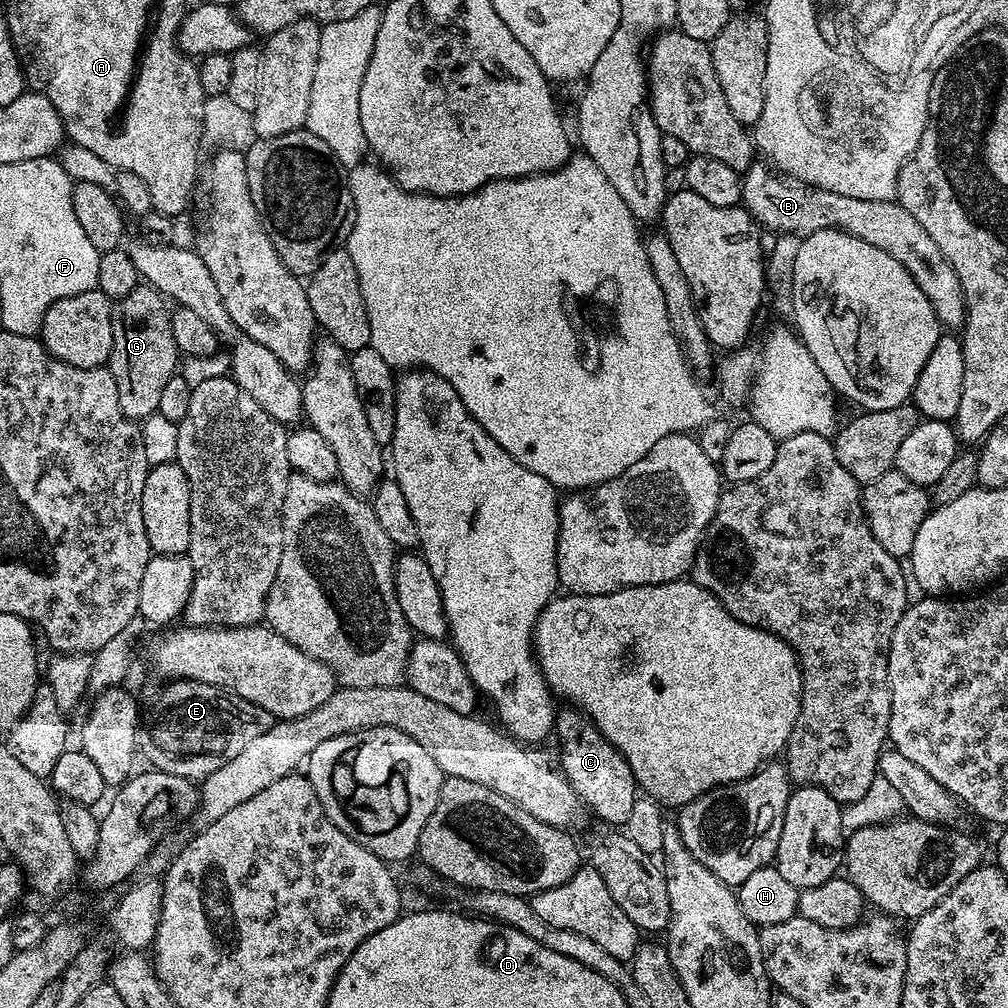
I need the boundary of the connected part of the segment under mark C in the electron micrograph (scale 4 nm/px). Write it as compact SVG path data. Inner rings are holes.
M564 706L557 711L554 736L555 739L560 739L559 771L567 778L568 785L576 791L576 796L580 799L581 805L587 811L589 808L598 819L612 824L608 826L624 825L626 818L630 818L630 809L633 808L634 802L638 798L638 785L630 770L630 762L601 734L598 726L592 723L580 708Z

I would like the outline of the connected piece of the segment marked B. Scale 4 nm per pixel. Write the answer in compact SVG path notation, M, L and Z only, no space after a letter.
M754 162L742 174L741 197L743 207L747 208L757 225L766 227L772 234L791 234L798 237L806 237L812 232L837 228L840 232L854 234L854 238L862 238L864 242L870 242L870 246L878 246L878 250L886 250L890 258L894 258L914 278L916 285L922 290L927 307L936 315L940 324L945 324L945 329L960 330L964 327L966 318L966 302L962 294L962 282L958 282L958 274L954 274L954 266L946 262L942 250L938 250L934 238L922 230L922 225L910 210L906 210L896 200L867 200L866 198L846 198L846 194L834 194L830 190L811 188L809 184L802 183L792 176L785 176L783 172L777 172L767 162Z

